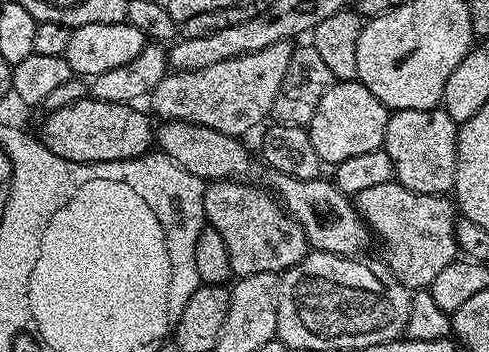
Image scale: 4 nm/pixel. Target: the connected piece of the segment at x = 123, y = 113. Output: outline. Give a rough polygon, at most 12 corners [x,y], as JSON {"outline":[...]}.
{"outline":[[81,98],[46,115],[41,141],[70,162],[152,149],[152,119]]}

